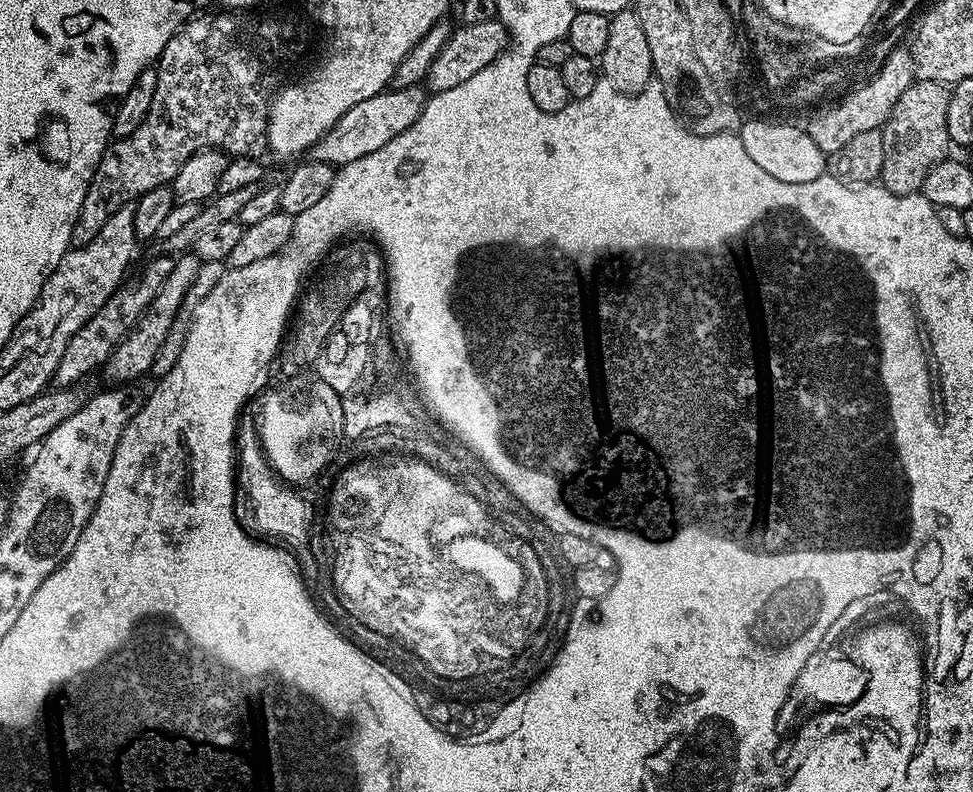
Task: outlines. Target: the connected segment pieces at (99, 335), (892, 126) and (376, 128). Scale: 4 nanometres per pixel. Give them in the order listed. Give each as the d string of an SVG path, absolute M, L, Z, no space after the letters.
M160 254L157 260L152 260L145 266L140 280L134 281L133 284L125 283L112 292L110 298L106 298L103 306L73 334L70 342L66 342L66 350L62 350L62 358L58 358L58 366L51 378L51 383L57 389L70 389L68 387L75 380L82 379L87 372L92 372L95 368L97 371L108 361L108 355L127 336L128 331L136 325L136 321L144 315L144 311L152 306L152 299L158 294L162 282L166 282L172 265L173 261L167 255Z
M916 80L894 102L882 125L884 161L879 183L896 196L910 196L920 192L921 182L929 168L949 155L950 141L946 130L946 110L949 89L938 82Z
M392 88L374 94L374 98L366 98L366 102L358 102L358 106L350 106L350 110L312 144L311 159L321 164L343 166L366 154L374 154L374 150L386 146L390 138L402 134L402 130L416 121L422 107L422 96L418 93L410 88Z

